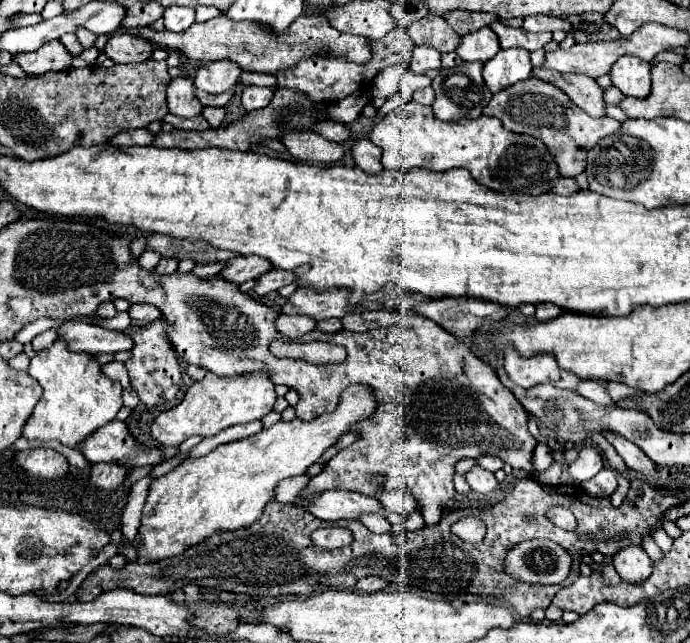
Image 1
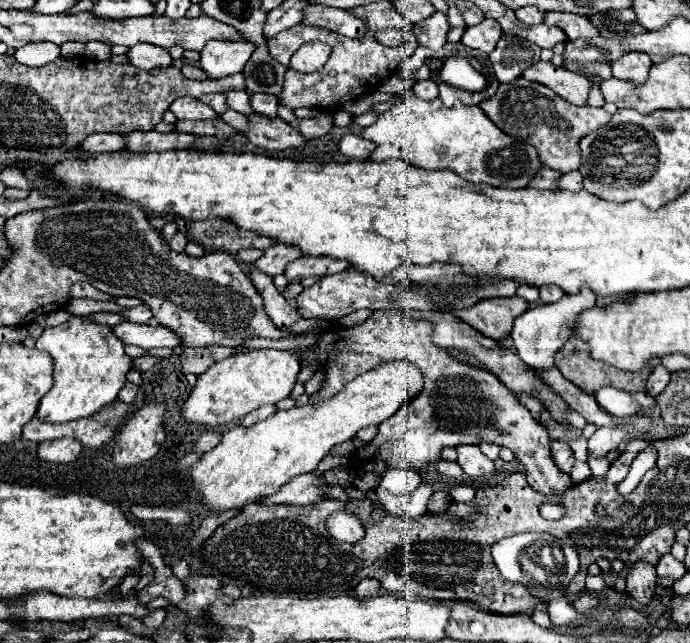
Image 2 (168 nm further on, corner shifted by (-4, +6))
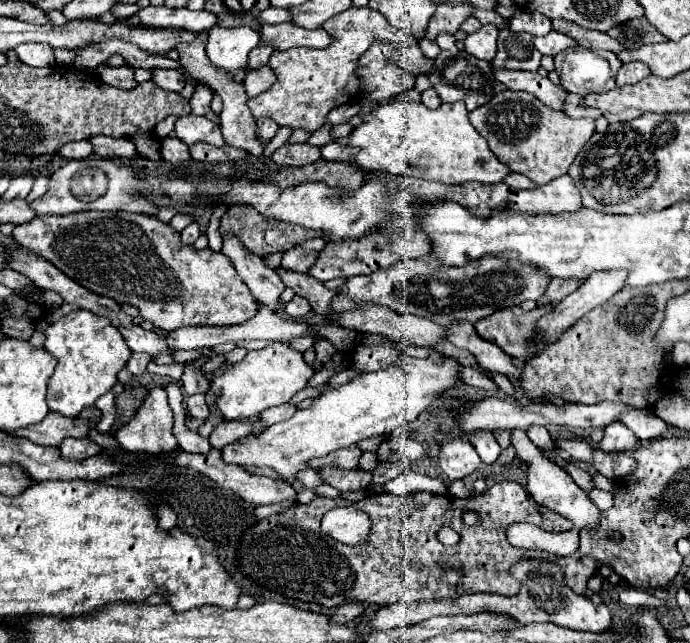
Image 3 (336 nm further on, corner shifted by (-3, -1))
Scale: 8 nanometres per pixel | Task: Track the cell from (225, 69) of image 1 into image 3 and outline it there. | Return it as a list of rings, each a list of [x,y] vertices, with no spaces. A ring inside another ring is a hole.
[[[215,26],[209,30],[207,56],[215,66],[227,70],[229,74],[237,74],[245,68],[247,56],[259,44],[259,38],[259,32],[247,26]]]

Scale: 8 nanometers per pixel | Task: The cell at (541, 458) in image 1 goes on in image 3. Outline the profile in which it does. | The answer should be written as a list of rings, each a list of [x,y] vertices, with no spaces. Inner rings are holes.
[[[569,464],[569,466],[567,466],[567,474],[569,474],[569,476],[575,480],[575,484],[577,484],[581,490],[585,490],[585,492],[591,492],[591,490],[595,488],[591,474],[589,474],[589,472],[585,472],[585,470],[581,470],[579,466],[575,466],[575,464]]]

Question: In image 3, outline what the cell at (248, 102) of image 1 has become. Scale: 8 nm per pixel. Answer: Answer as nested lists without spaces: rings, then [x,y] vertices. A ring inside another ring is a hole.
[[[259,118],[257,120],[257,138],[265,144],[269,144],[269,140],[275,136],[275,132],[279,130],[279,126],[271,120],[271,118]]]

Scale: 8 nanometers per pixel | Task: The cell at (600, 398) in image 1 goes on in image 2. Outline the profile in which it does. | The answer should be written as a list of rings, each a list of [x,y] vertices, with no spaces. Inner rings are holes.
[[[604,387],[604,389],[598,389],[594,393],[598,405],[608,411],[610,415],[614,417],[630,417],[634,413],[638,413],[642,407],[636,405],[630,395],[626,391],[620,391],[616,387]]]

